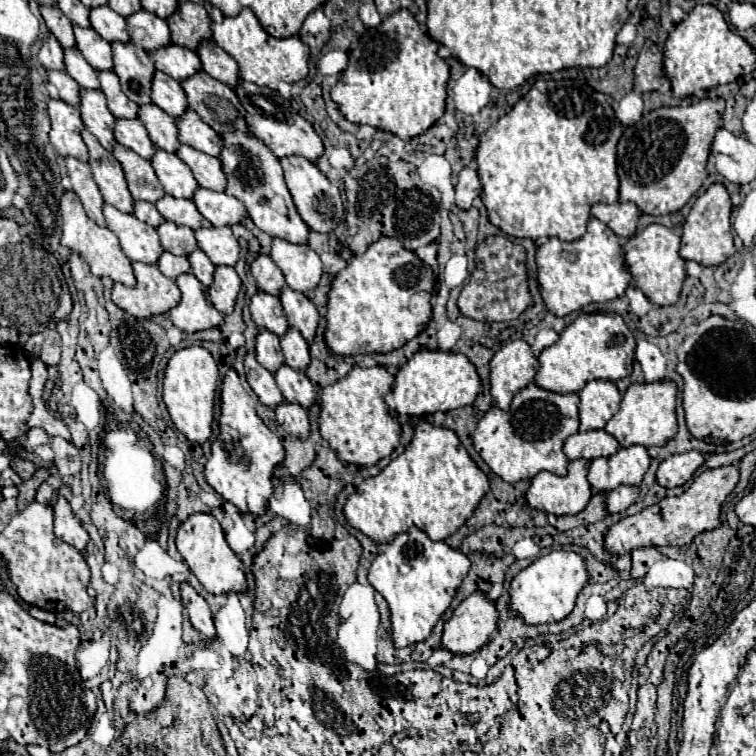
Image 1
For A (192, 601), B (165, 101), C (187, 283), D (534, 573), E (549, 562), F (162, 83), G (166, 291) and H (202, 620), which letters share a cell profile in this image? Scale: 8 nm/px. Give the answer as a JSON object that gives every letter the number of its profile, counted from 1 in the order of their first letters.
{"A":1,"B":2,"C":3,"D":4,"E":4,"F":2,"G":5,"H":1}

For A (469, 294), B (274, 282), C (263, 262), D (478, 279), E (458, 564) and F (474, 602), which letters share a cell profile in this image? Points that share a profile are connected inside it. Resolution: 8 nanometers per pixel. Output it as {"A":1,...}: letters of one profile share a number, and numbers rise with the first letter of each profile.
{"A":1,"B":2,"C":2,"D":1,"E":3,"F":4}

